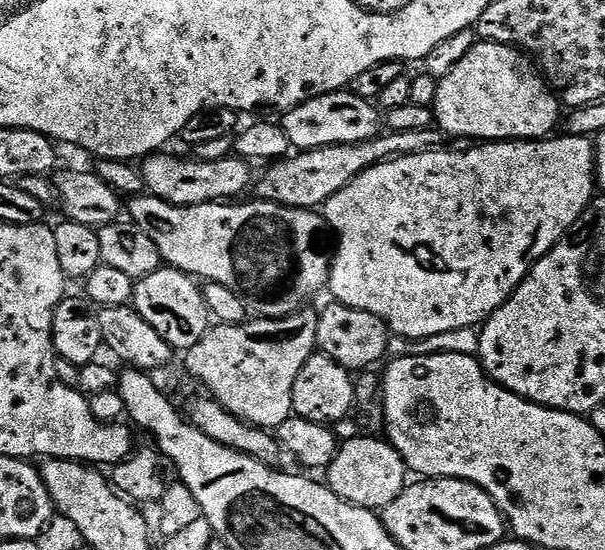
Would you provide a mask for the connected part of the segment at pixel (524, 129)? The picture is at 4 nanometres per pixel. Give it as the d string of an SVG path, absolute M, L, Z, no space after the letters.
M485 40L475 41L474 45L470 47L470 50L464 56L464 60L460 60L454 65L448 72L448 76L438 79L438 91L436 92L436 100L432 107L434 118L438 121L436 123L437 129L443 135L451 134L454 138L474 138L470 140L541 140L549 138L557 131L554 129L557 126L559 129L560 126L560 118L558 122L558 110L560 111L560 103L557 94L551 90L550 83L540 73L539 67L521 49L513 46L505 46L502 42L487 42Z

